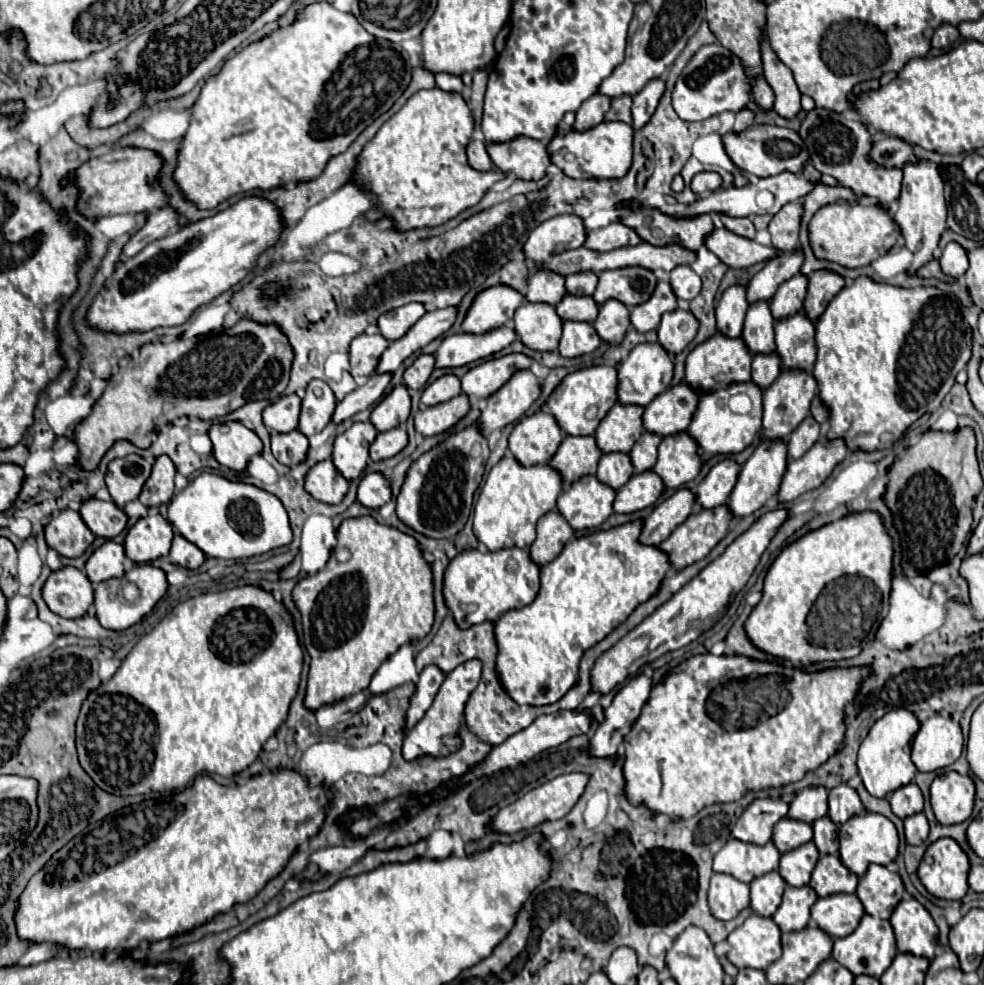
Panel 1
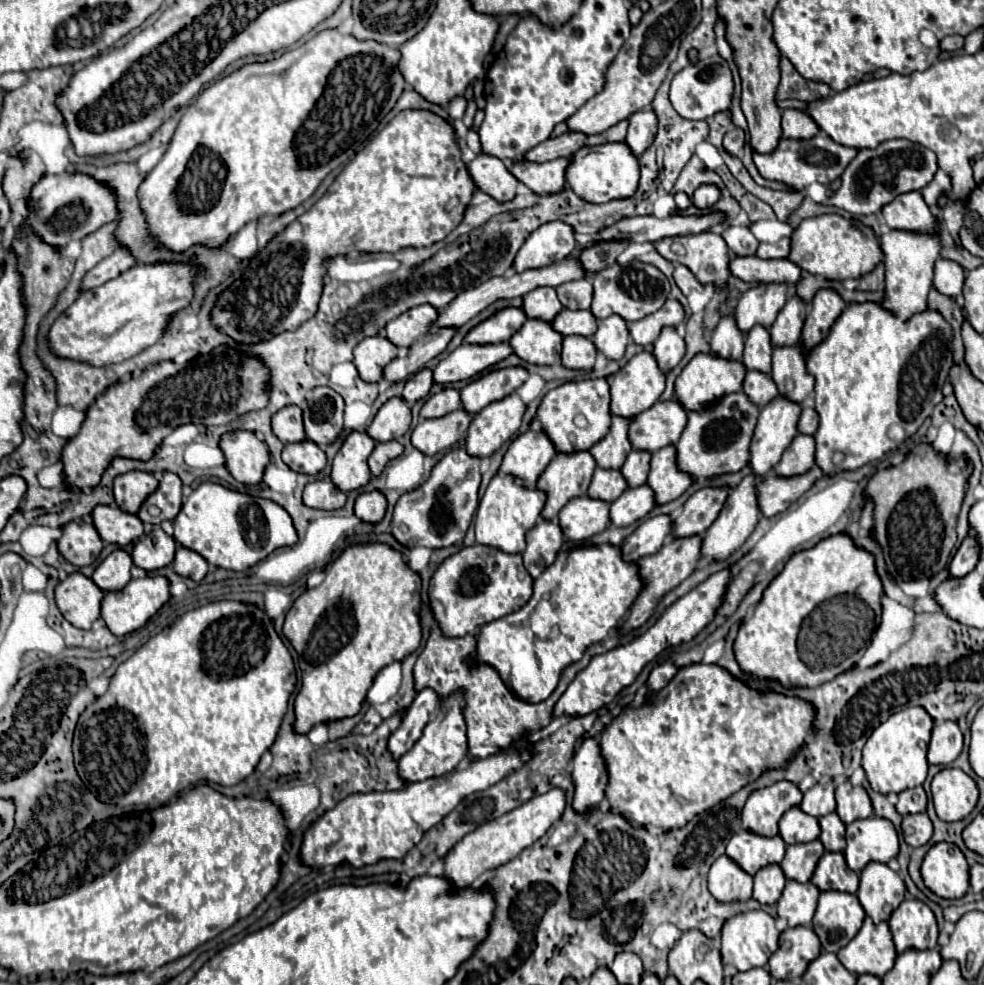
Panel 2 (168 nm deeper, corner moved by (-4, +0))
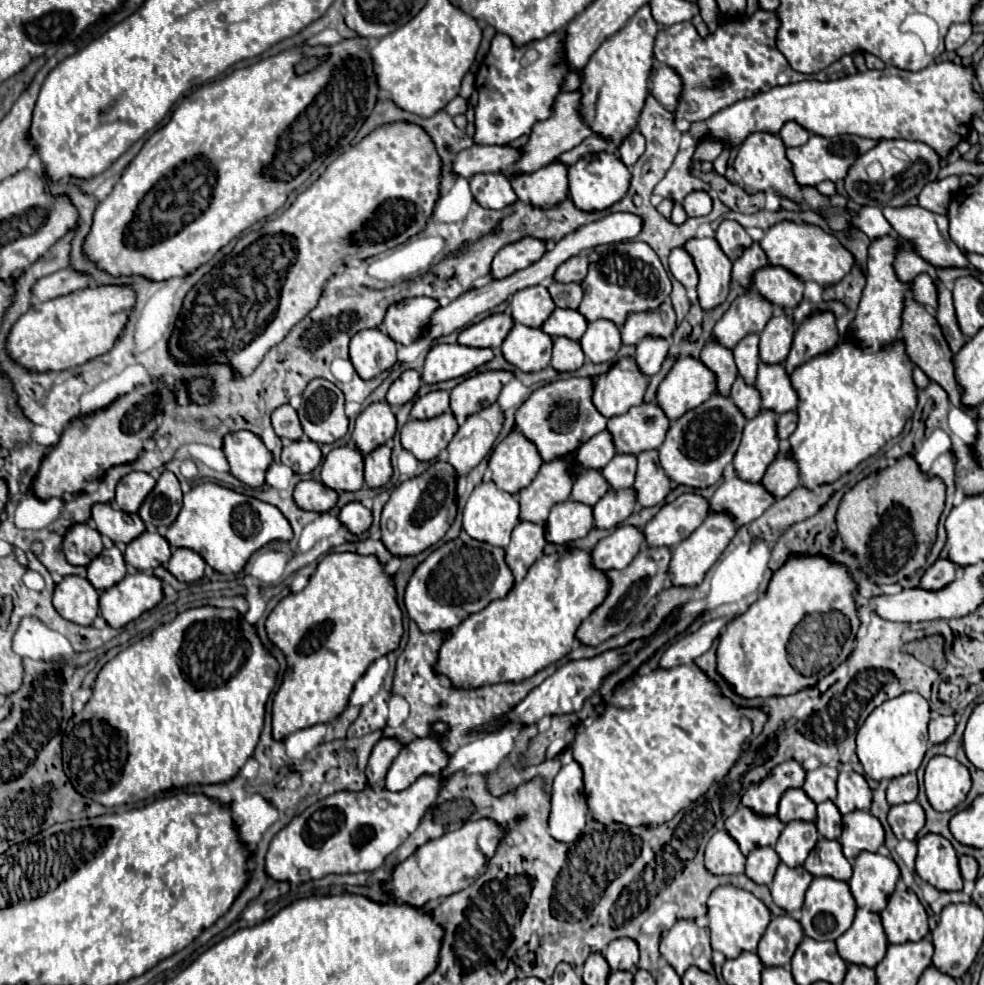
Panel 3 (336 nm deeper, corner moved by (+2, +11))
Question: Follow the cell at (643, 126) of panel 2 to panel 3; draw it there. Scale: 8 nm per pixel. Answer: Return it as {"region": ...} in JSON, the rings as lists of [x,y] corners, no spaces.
{"region":[[[632,130],[620,144],[618,148],[618,154],[620,154],[620,160],[630,166],[634,164],[644,152],[644,136],[640,134],[640,130]]]}

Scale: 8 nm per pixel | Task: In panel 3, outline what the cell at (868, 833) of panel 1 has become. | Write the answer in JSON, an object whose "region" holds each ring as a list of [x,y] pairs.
{"region":[[[854,810],[844,816],[844,830],[840,836],[840,844],[844,848],[844,856],[854,860],[860,852],[878,852],[884,844],[884,828],[876,816],[866,810]]]}

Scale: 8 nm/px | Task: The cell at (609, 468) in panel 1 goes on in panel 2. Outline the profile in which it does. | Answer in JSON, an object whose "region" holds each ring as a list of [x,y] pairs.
{"region":[[[596,469],[592,483],[588,487],[588,497],[592,499],[600,499],[606,503],[612,503],[614,499],[618,499],[622,495],[622,491],[626,489],[626,479],[622,477],[620,471],[614,469]]]}

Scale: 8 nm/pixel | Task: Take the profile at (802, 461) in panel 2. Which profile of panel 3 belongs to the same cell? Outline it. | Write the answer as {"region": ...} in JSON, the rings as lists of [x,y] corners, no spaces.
{"region":[[[784,446],[778,456],[774,458],[774,462],[768,466],[762,484],[768,488],[768,492],[772,492],[776,498],[784,498],[786,494],[790,494],[798,484],[800,484],[800,472],[798,472],[798,464],[792,458],[790,450]]]}

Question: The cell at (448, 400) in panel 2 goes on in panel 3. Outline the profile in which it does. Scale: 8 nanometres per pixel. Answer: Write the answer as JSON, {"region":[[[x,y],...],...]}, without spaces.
{"region":[[[434,390],[424,396],[420,396],[414,402],[414,408],[410,412],[412,418],[424,420],[424,418],[434,418],[450,408],[450,392],[448,390]]]}

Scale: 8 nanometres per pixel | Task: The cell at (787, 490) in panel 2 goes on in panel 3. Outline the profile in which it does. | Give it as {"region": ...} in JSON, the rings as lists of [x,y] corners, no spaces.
{"region":[[[730,463],[723,472],[720,488],[710,498],[712,512],[728,512],[738,526],[762,516],[762,512],[776,500],[762,482],[740,480]]]}

